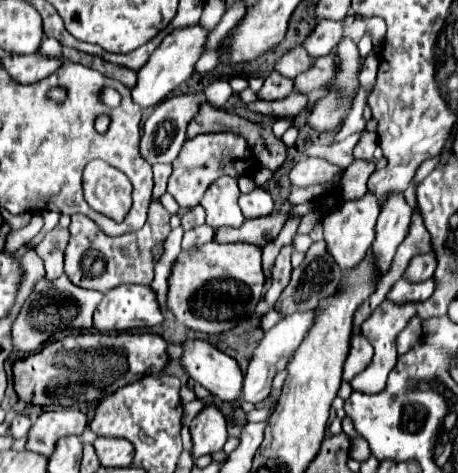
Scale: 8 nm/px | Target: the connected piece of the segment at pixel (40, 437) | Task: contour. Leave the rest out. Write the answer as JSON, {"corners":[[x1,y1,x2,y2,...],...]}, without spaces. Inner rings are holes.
{"corners":[[60,408,60,410,46,412,30,428,26,450,44,454,44,456,52,456,56,442,62,436,82,434,86,426,88,426,88,418,80,410]]}

